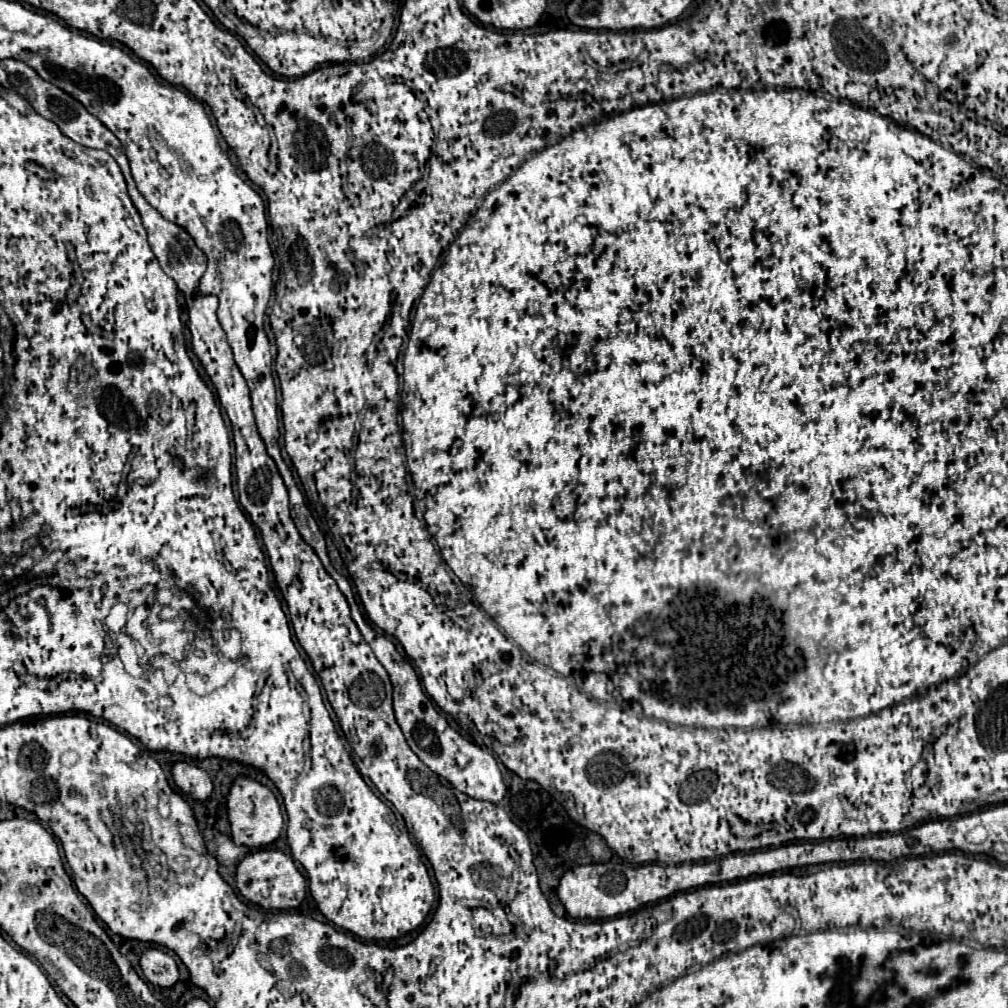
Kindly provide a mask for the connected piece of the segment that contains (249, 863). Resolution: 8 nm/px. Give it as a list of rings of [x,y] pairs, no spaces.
[[[262,849],[246,855],[236,871],[236,887],[248,901],[264,909],[294,909],[306,899],[306,879],[294,861],[278,849]]]

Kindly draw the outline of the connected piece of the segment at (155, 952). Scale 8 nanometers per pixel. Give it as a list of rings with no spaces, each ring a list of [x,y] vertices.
[[[148,949],[140,957],[140,967],[144,977],[158,987],[174,987],[178,981],[178,967],[172,955],[160,951],[160,949]]]

